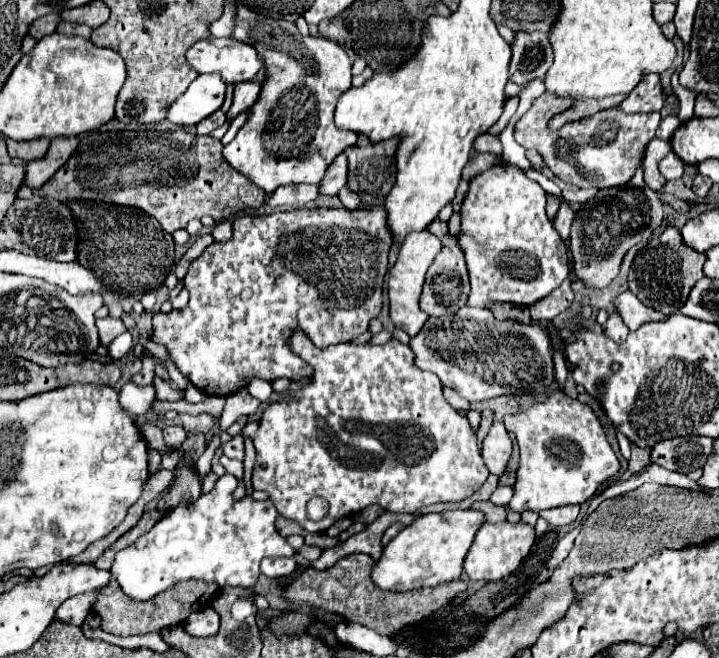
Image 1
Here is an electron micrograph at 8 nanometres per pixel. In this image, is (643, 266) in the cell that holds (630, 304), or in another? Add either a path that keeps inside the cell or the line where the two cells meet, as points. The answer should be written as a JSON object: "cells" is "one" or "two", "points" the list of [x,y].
{"cells":"two","points":[[629,290],[644,305],[657,309],[669,316]]}

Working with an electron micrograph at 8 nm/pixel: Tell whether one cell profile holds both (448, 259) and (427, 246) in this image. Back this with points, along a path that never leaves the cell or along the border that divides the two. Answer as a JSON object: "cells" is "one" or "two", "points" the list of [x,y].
{"cells":"two","points":[[427,229],[430,233],[438,236],[442,242],[442,250],[426,271],[419,300],[420,309],[429,316]]}

